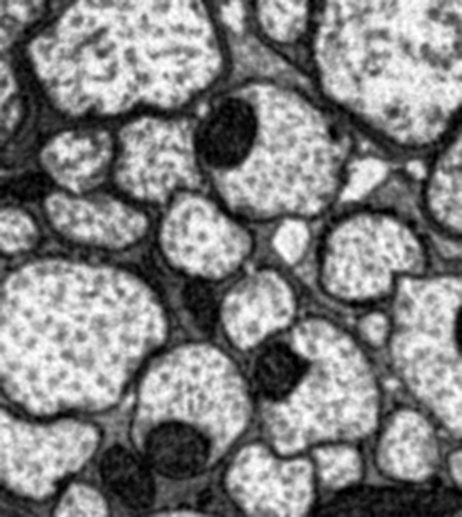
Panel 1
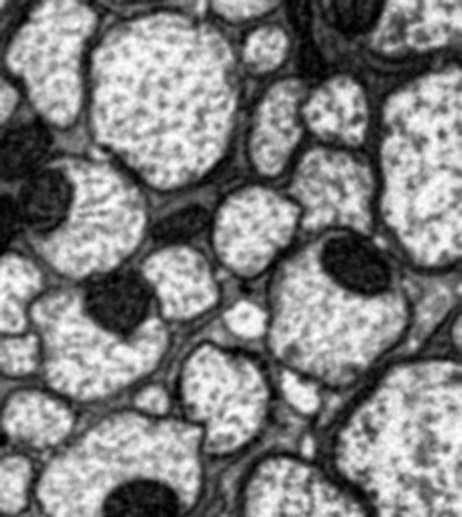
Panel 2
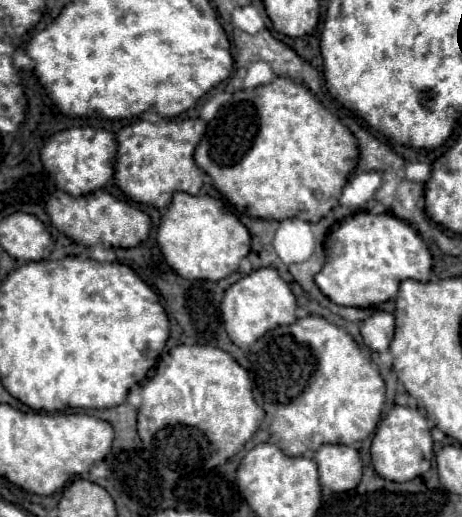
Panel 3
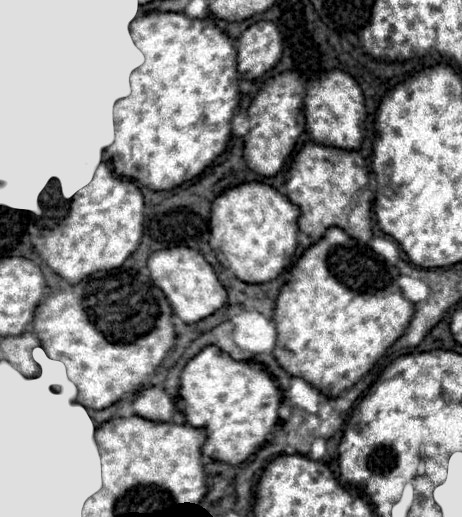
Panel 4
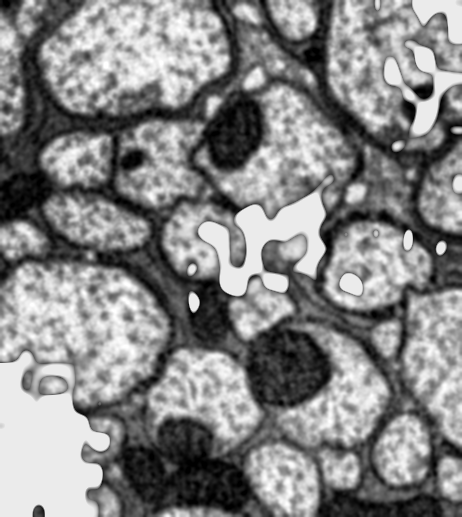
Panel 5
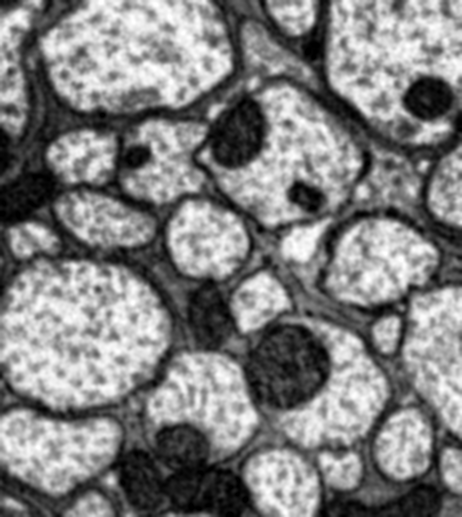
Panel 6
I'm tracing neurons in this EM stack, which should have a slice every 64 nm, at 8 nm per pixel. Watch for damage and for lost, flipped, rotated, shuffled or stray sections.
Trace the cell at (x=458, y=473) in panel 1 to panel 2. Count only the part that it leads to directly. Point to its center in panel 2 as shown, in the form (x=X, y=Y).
(x=9, y=481)

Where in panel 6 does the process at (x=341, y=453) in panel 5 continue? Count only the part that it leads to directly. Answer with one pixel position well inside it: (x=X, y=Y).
(x=342, y=471)

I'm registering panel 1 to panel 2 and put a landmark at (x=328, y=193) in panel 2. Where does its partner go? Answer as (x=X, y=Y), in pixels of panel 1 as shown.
(x=162, y=164)

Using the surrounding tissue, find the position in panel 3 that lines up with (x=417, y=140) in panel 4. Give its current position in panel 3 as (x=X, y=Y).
(x=99, y=73)

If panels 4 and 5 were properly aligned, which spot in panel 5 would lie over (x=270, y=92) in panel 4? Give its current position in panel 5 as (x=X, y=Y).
(x=62, y=227)

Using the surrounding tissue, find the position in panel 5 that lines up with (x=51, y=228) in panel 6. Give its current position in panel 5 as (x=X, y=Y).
(x=42, y=229)

